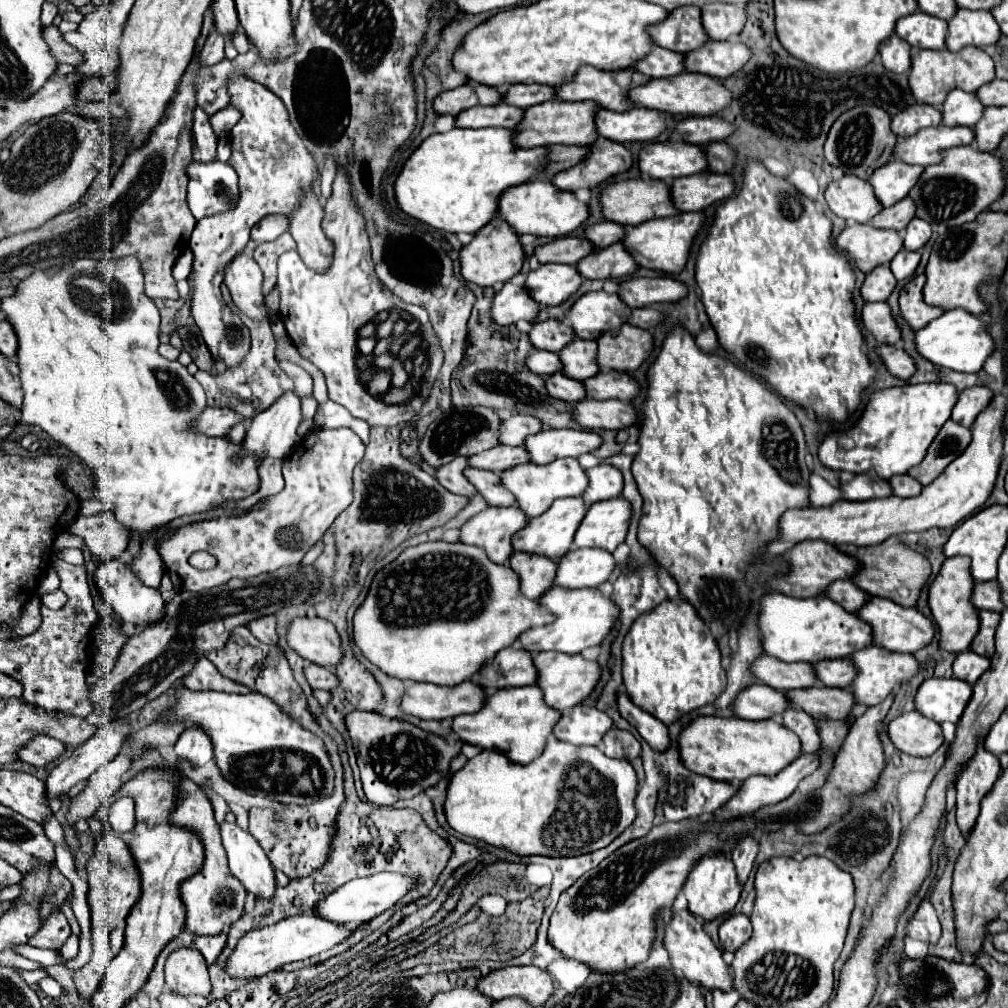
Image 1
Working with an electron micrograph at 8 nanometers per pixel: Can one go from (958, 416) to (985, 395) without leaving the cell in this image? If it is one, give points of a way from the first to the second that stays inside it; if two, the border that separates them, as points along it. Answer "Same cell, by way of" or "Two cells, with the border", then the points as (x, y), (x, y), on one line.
Same cell, by way of (958, 415)

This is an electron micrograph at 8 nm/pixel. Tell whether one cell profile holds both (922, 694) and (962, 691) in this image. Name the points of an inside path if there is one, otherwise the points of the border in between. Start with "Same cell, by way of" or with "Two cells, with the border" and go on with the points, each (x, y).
Same cell, by way of (943, 691)

